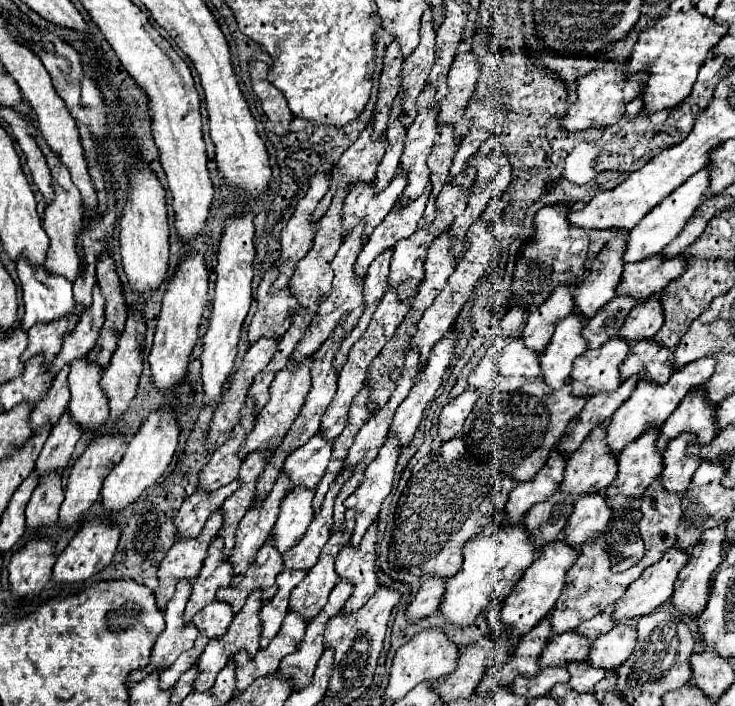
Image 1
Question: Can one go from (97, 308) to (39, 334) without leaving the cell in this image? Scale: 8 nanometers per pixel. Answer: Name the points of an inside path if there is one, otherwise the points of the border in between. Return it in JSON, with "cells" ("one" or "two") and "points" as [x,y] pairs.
{"cells":"two","points":[[48,367],[55,359],[55,356],[61,351],[65,336],[73,331],[84,309]]}

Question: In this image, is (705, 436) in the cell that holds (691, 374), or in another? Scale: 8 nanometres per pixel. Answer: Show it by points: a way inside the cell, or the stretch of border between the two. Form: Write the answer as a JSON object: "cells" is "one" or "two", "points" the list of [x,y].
{"cells":"two","points":[[658,430],[661,429],[665,420],[669,419],[669,416],[677,409],[677,406],[679,406],[690,391],[704,387]]}

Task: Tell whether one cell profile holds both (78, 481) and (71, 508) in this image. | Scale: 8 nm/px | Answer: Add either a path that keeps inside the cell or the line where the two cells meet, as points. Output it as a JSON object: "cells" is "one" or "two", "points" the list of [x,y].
{"cells":"one","points":[[72,495]]}

